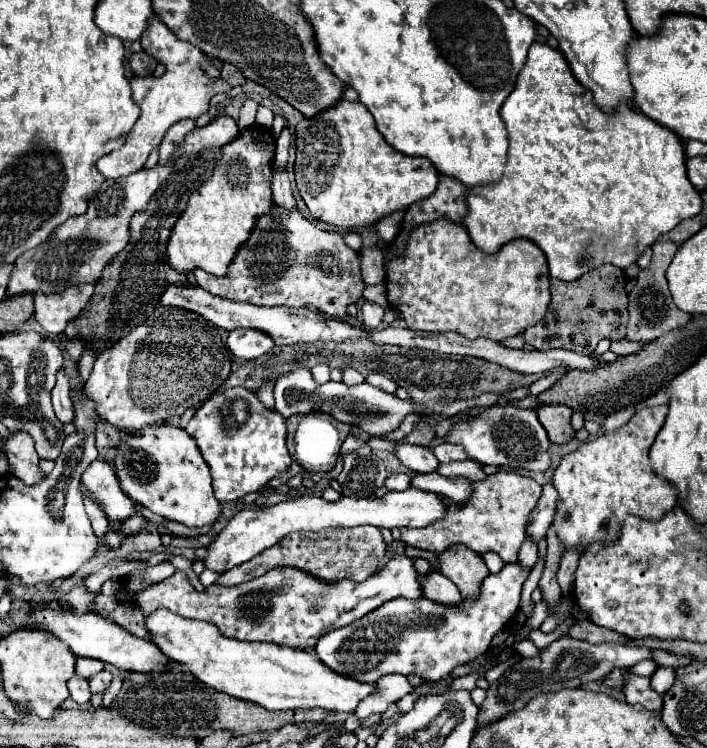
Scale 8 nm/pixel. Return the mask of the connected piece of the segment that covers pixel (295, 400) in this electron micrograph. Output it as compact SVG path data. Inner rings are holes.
M296 368L288 374L282 374L274 386L274 398L276 398L276 410L280 410L280 414L284 418L290 418L296 414L322 412L322 414L328 414L330 418L334 418L338 422L350 424L352 428L358 428L374 438L384 438L386 434L398 430L402 420L408 414L424 410L422 402L416 402L412 398L402 400L394 394L388 394L380 388L370 386L368 382L362 382L356 386L346 386L344 382L328 380L324 384L318 384L308 368Z

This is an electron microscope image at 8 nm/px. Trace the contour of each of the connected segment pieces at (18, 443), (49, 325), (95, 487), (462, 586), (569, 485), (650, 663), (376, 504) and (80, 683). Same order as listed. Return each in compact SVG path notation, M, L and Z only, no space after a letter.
M26 432L6 436L4 454L10 462L10 472L24 484L38 484L42 480L42 474L38 470L40 458L34 450L34 440Z
M92 284L68 286L68 290L52 294L34 294L34 318L48 334L62 334L66 322L76 318L94 292Z
M104 460L92 462L86 468L82 482L96 496L96 500L100 502L108 520L126 522L128 518L142 512L142 506L132 502L132 498L128 498L122 492L120 484L116 480L116 474L108 462L104 462Z
M452 546L452 550L444 550L444 554L436 554L436 558L438 570L458 586L462 598L474 598L480 582L490 574L484 560L466 546Z
M668 406L640 408L622 428L588 440L562 458L552 484L558 490L554 526L566 550L588 548L594 542L614 538L626 514L656 520L678 504L676 488L654 474L648 456L666 414Z
M644 660L644 662L638 662L636 666L632 666L632 672L638 676L652 676L652 672L656 668L658 668L658 664L654 660Z
M408 488L404 492L388 492L382 498L348 498L342 496L336 502L328 502L322 496L300 496L296 500L278 502L268 508L248 508L240 510L226 528L216 536L210 544L210 552L204 558L206 568L224 572L242 562L248 562L256 554L264 552L266 548L278 544L290 532L324 532L324 530L338 530L338 528L352 528L352 526L384 526L384 528L424 528L444 516L446 508L440 502L440 496L432 492L422 492L418 488Z
M74 674L74 676L68 680L68 688L70 688L70 698L72 698L74 702L78 702L78 704L88 704L92 692L90 692L88 682L86 682L84 678L80 678L80 676Z

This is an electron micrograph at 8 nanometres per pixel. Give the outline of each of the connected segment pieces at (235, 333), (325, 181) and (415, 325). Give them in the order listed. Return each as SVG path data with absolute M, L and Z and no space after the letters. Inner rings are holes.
M232 330L226 344L232 354L246 360L254 360L270 352L274 346L272 338L268 338L268 334L260 334L260 330Z
M338 100L334 106L318 112L312 118L302 120L296 126L296 184L302 200L314 218L334 224L336 228L350 230L368 226L390 212L404 210L410 204L430 196L438 184L438 170L428 158L398 154L384 136L376 130L374 118L360 102Z
M438 218L426 226L416 226L408 234L404 252L390 256L386 262L386 296L388 304L400 312L410 330L420 332L456 332L464 338L490 338L506 340L522 334L528 326L544 318L550 304L550 274L542 250L528 238L516 238L504 244L496 254L484 254L476 248L466 228L450 218Z

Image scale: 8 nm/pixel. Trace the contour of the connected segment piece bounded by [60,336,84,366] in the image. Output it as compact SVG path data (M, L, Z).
M66 336L60 340L60 344L64 346L66 354L70 356L70 360L78 366L80 362L80 356L82 356L82 350L84 350L84 342L80 342L80 338L76 338L76 342L66 342Z

